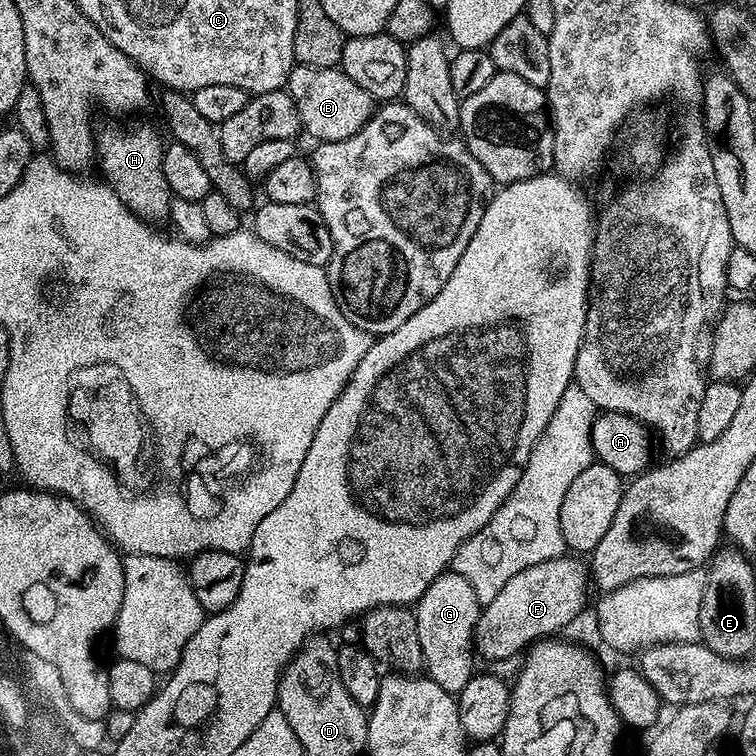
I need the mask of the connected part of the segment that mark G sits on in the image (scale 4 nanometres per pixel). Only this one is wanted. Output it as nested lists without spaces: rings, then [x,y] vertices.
[[[451,570],[439,575],[414,606],[425,673],[438,686],[455,696],[465,688],[475,671],[474,637],[481,607],[470,582]]]

